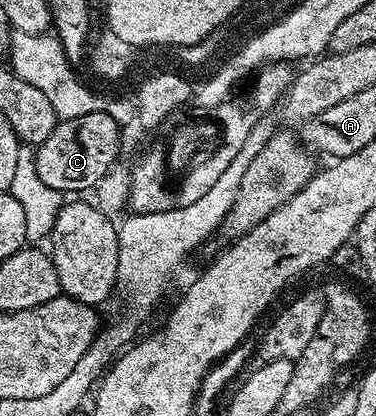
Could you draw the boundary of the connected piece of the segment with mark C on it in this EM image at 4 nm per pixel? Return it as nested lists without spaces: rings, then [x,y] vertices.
[[[108,111],[82,113],[82,117],[60,119],[54,133],[35,148],[34,158],[38,177],[50,189],[61,193],[68,191],[91,192],[106,173],[117,166],[120,155],[120,123]]]

